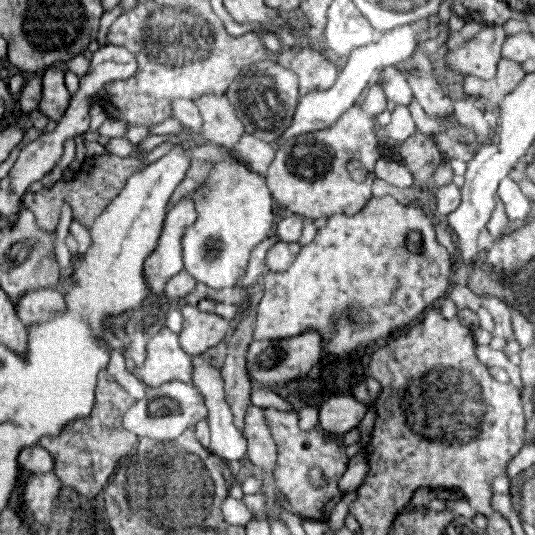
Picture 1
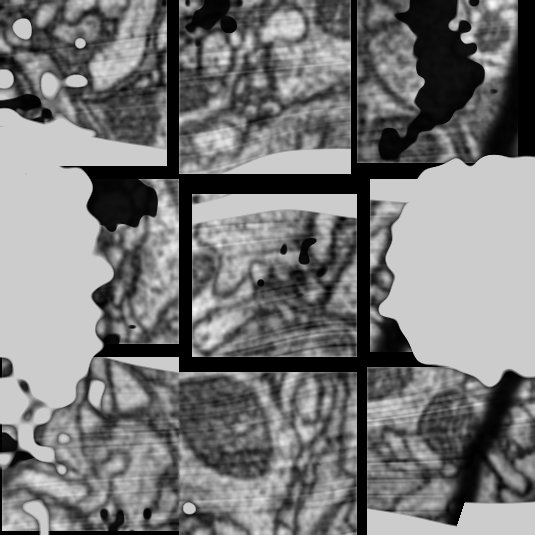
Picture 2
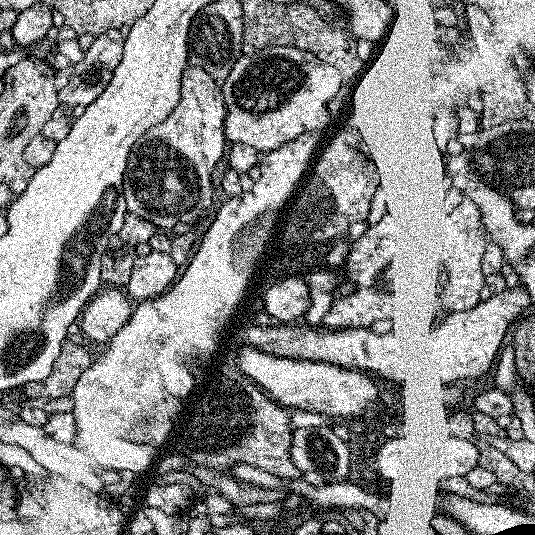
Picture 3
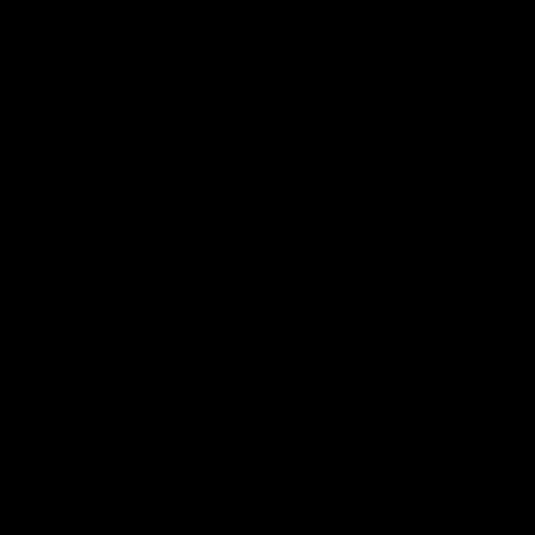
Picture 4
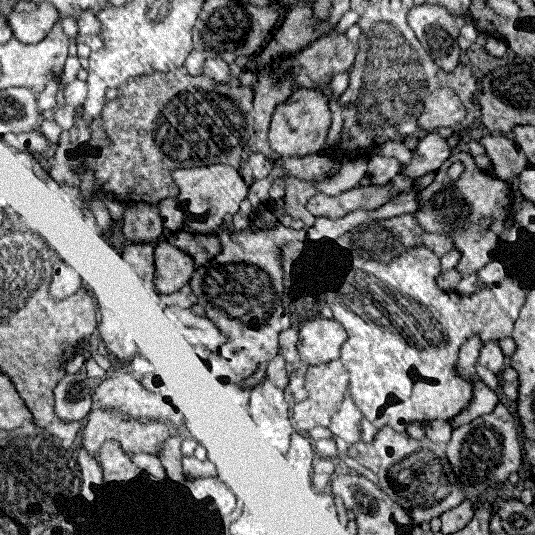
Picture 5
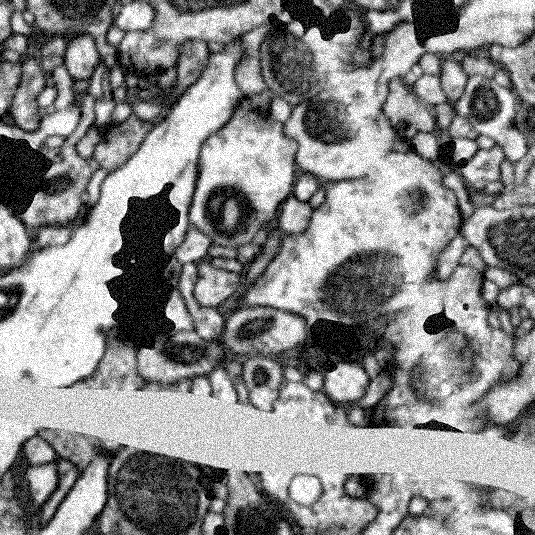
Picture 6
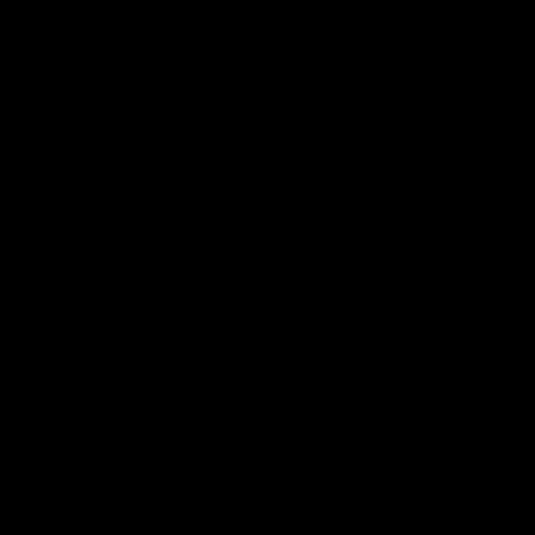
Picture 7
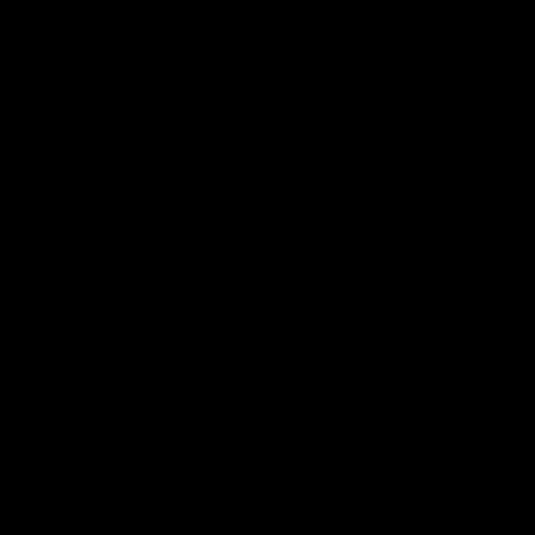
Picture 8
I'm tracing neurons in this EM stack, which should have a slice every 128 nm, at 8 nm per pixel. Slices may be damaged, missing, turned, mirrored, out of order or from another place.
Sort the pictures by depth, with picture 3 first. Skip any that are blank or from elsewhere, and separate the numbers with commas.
3, 6, 1, 2, 5

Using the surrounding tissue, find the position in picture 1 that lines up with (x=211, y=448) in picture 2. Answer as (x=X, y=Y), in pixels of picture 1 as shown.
(x=429, y=425)

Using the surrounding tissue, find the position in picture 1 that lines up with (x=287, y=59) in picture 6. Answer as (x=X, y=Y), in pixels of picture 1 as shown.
(x=263, y=102)

